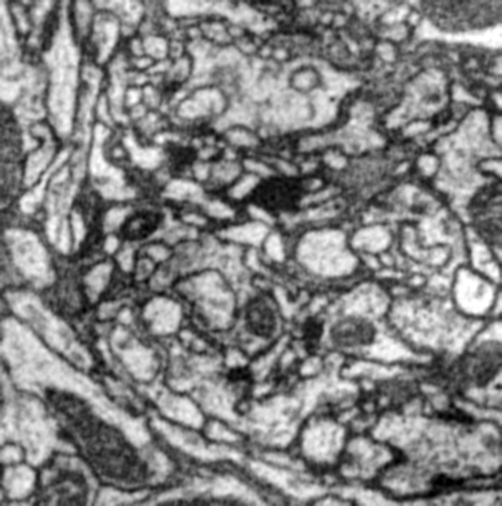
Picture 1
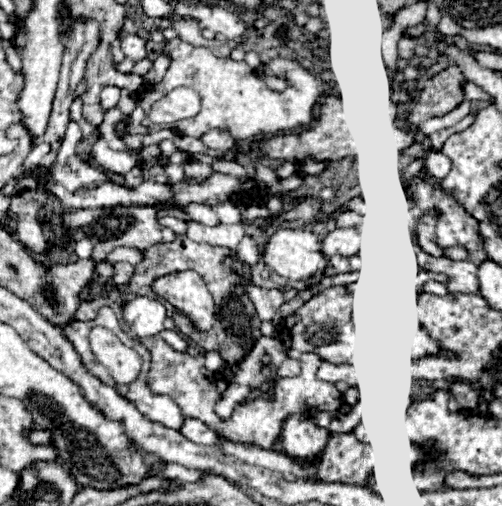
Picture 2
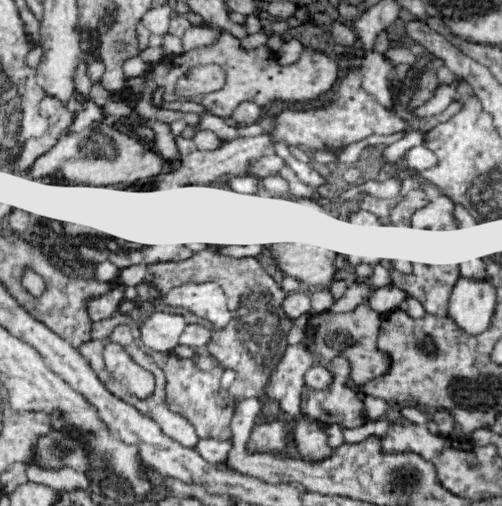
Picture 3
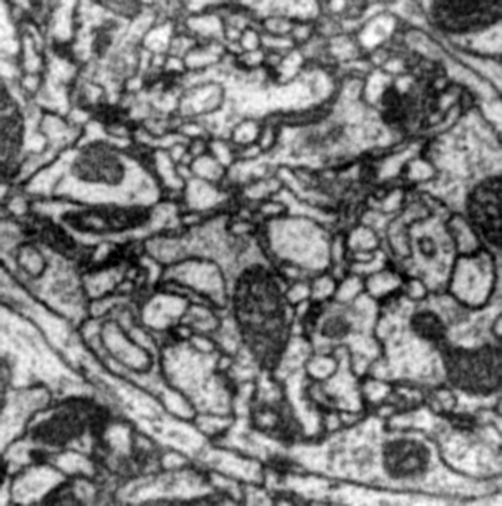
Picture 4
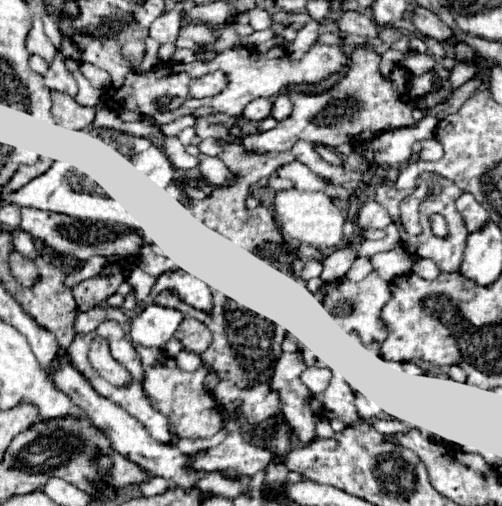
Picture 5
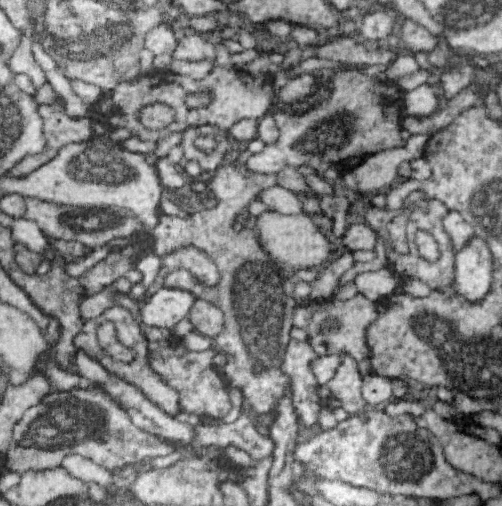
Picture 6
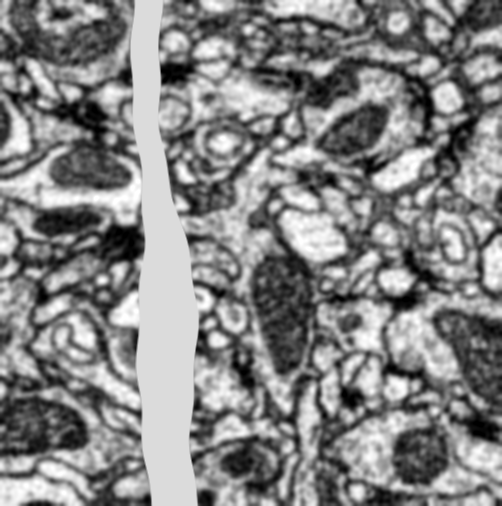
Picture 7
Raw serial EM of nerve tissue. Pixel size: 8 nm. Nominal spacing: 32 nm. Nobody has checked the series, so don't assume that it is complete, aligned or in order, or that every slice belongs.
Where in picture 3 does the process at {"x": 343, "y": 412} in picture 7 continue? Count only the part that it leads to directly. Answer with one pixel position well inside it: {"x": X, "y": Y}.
{"x": 334, "y": 434}

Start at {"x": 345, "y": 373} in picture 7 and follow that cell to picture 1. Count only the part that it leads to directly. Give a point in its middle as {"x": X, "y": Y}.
{"x": 314, "y": 365}

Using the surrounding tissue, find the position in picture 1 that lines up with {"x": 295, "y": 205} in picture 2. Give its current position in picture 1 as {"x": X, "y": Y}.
{"x": 320, "y": 202}

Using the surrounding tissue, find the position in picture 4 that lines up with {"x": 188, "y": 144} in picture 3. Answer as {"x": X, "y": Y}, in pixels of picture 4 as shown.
{"x": 188, "y": 171}

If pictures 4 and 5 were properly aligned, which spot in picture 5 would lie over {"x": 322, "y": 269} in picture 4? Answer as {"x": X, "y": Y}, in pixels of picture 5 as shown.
{"x": 335, "y": 247}

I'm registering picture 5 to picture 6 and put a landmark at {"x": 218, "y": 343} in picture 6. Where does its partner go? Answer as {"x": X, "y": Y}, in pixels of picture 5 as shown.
{"x": 208, "y": 361}

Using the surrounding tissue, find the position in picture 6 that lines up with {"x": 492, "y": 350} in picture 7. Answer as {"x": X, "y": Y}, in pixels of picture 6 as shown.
{"x": 473, "y": 352}

